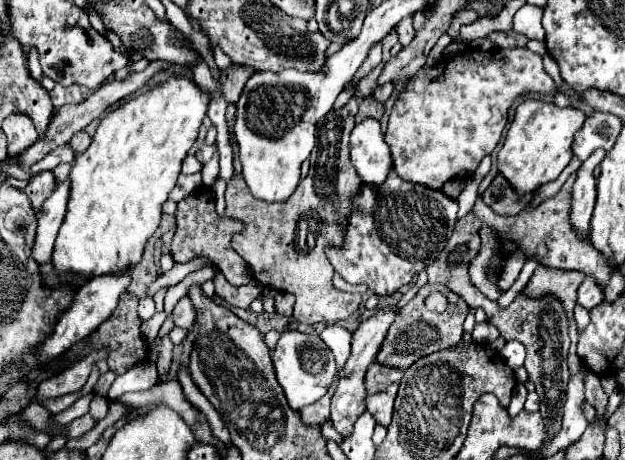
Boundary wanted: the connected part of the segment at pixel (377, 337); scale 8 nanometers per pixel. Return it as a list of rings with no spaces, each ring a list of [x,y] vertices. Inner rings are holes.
[[[389,306],[389,308],[383,308],[383,310],[375,312],[369,320],[361,322],[359,328],[353,332],[351,356],[349,356],[345,368],[339,372],[339,382],[337,382],[335,394],[331,396],[331,422],[333,422],[333,428],[341,436],[349,436],[351,430],[353,430],[355,420],[365,412],[365,398],[367,398],[365,372],[367,372],[369,364],[375,362],[375,356],[377,356],[377,352],[379,352],[379,348],[381,348],[393,320],[395,320],[395,310],[393,310],[393,306]]]

